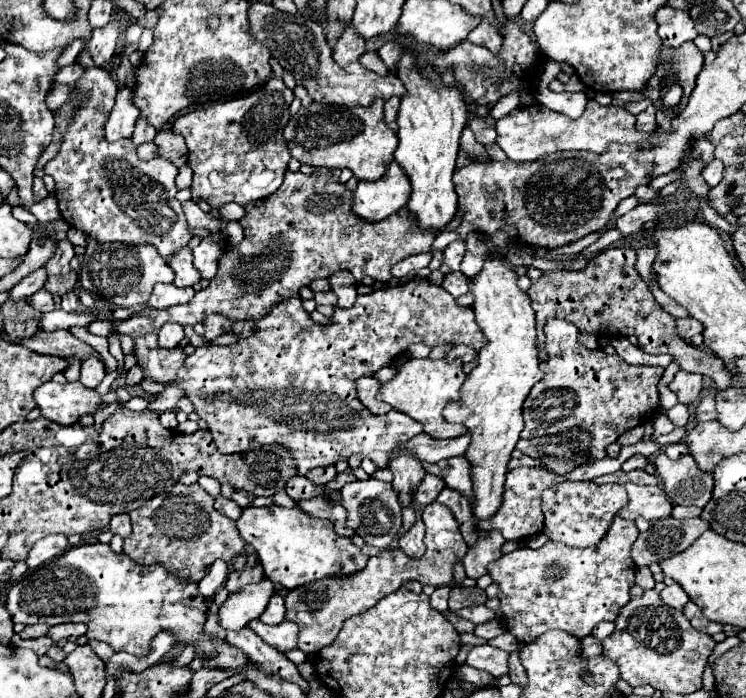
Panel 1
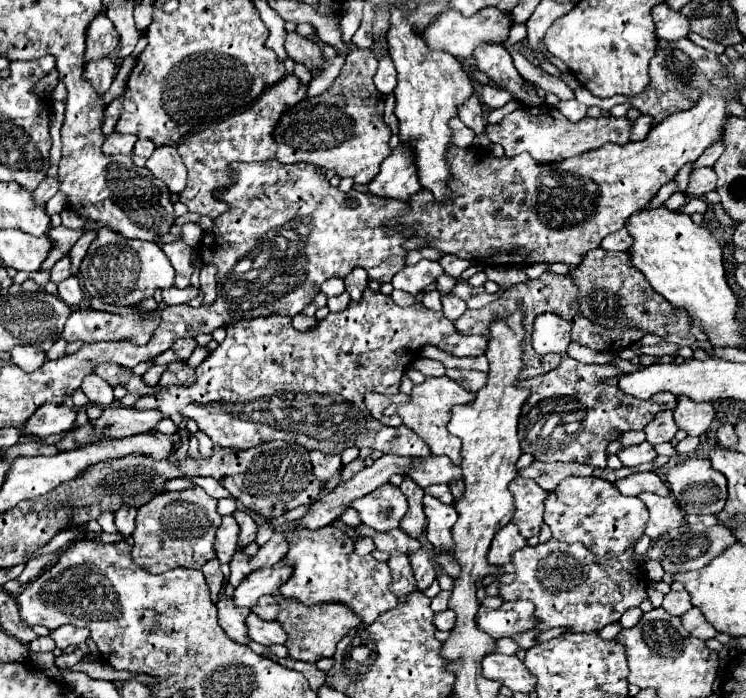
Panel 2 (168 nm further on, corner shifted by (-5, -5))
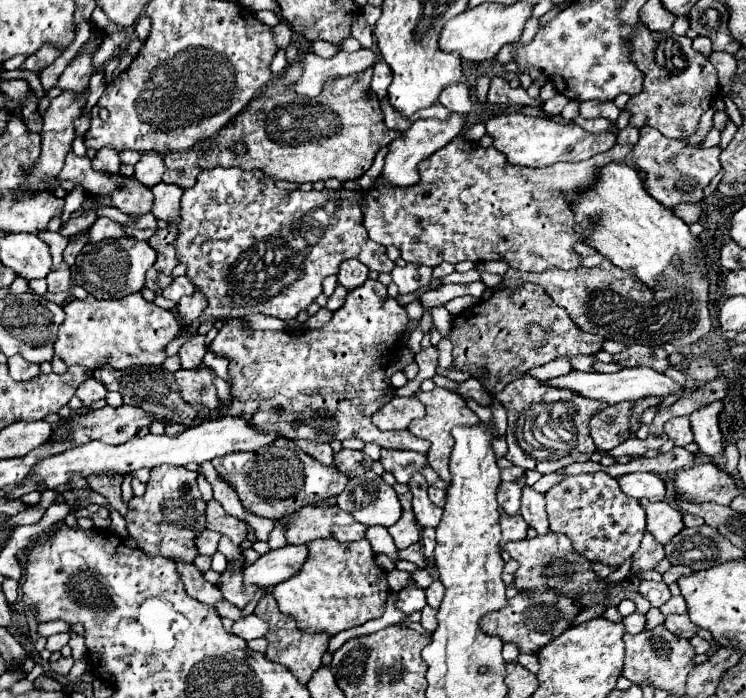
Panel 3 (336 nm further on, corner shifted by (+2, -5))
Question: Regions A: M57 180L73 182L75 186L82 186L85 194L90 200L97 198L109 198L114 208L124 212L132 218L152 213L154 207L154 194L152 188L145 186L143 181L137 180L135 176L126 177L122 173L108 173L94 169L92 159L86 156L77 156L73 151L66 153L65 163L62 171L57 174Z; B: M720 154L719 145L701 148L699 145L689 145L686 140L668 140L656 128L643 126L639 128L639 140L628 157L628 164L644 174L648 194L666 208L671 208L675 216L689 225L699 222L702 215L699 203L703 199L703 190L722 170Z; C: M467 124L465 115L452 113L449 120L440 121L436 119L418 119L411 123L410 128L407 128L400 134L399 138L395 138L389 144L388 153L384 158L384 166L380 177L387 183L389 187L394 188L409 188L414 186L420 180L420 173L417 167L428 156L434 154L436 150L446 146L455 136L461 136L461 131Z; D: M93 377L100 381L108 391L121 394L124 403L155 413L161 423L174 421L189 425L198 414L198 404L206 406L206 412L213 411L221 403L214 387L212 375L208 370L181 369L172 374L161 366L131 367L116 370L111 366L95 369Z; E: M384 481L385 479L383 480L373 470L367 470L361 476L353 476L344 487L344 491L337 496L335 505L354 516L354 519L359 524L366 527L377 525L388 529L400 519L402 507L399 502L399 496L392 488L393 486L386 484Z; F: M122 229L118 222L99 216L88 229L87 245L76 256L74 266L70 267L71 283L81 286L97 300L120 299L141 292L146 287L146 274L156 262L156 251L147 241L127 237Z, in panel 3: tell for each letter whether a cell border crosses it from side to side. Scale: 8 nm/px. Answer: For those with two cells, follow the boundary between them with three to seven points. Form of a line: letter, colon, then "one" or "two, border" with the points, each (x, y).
A: one
B: two, border (698, 203), (681, 202), (675, 204), (671, 209)
C: one
D: two, border (173, 374), (178, 394), (187, 403), (196, 406)
E: one
F: two, border (124, 235), (105, 238), (95, 243), (87, 244)

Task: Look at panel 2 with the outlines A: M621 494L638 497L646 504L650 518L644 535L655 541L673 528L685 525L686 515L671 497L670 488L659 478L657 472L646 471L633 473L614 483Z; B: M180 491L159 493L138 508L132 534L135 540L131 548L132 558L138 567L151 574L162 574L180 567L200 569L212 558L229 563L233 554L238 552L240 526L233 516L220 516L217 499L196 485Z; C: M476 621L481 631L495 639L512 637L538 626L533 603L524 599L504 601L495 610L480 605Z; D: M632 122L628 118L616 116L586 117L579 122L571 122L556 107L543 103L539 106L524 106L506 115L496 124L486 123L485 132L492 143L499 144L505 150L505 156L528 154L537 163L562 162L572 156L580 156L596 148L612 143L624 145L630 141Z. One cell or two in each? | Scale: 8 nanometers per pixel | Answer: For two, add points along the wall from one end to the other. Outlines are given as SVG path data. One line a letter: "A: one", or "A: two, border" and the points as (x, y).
A: two, border (670, 496), (662, 496), (652, 491), (643, 491), (638, 497)
B: two, border (222, 517), (215, 527), (216, 557)
C: one
D: one

